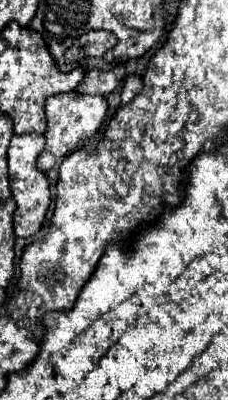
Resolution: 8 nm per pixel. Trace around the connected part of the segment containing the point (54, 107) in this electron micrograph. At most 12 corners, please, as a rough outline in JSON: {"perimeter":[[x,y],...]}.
{"perimeter":[[77,91],[47,99],[47,145],[37,161],[49,171],[93,143],[109,103]]}

